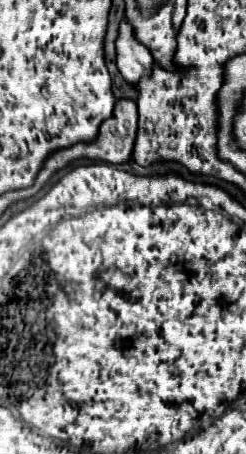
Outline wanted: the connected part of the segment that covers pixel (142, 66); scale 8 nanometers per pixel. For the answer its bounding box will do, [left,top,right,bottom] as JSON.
[117,20,151,86]

